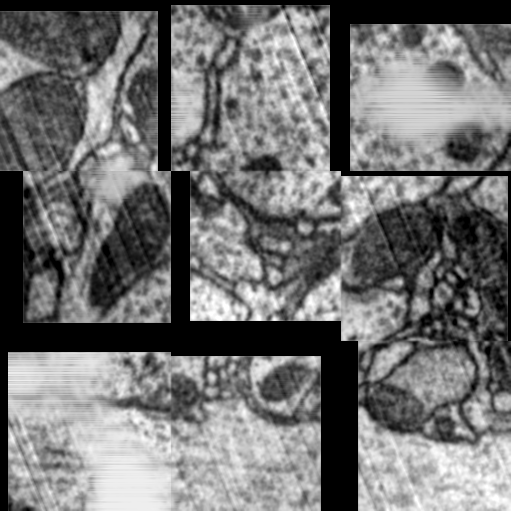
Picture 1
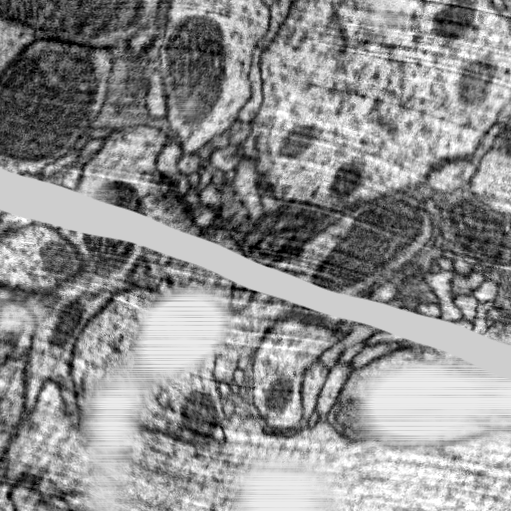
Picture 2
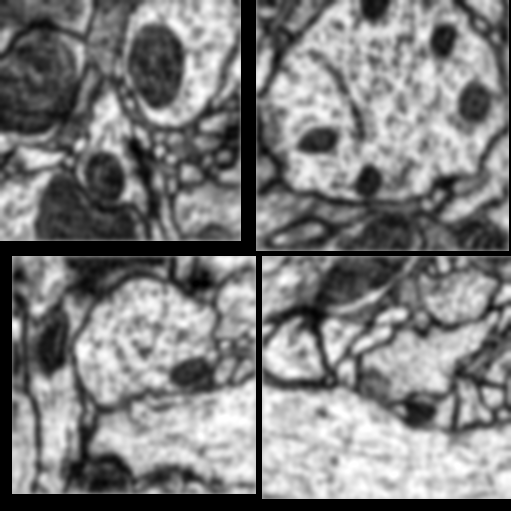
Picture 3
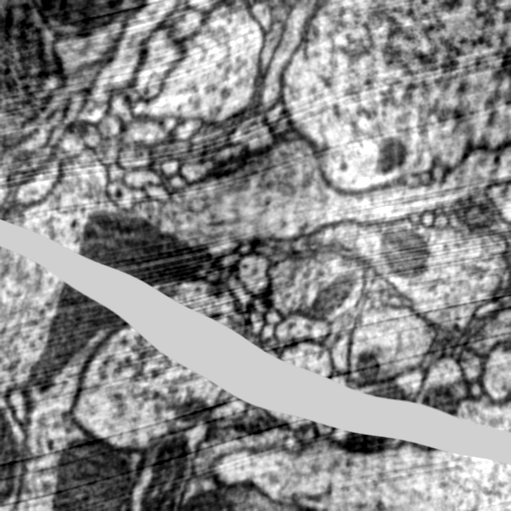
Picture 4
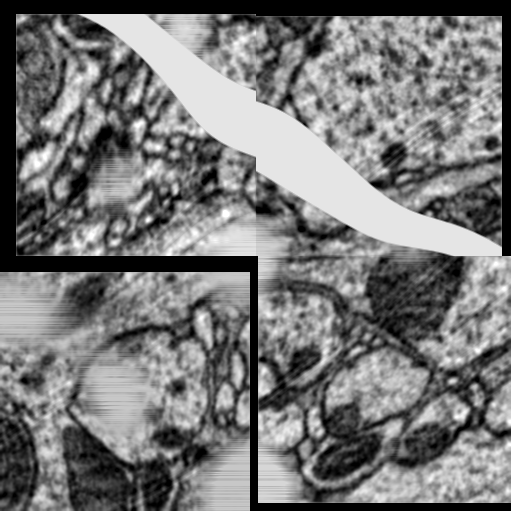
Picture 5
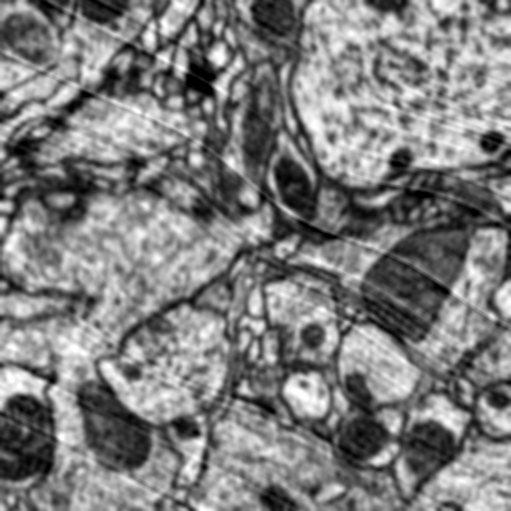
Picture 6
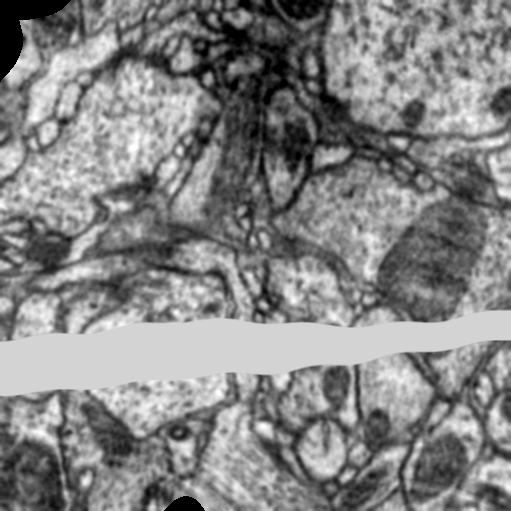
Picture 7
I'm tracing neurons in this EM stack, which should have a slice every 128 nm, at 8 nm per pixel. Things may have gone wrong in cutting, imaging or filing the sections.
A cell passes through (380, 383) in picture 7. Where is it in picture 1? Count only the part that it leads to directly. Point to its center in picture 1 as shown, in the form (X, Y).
(431, 378)

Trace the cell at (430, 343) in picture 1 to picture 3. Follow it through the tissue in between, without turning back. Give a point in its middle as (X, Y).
(378, 335)

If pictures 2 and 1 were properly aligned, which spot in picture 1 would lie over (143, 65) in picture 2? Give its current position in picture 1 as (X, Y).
(113, 95)

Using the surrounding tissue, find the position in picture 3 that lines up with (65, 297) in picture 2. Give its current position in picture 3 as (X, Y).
(66, 279)

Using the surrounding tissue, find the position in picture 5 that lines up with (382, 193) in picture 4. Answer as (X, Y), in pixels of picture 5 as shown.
(352, 241)

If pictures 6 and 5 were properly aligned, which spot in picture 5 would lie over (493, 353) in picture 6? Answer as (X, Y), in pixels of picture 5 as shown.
(510, 355)

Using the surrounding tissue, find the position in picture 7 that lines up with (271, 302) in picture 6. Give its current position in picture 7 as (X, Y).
(274, 281)

